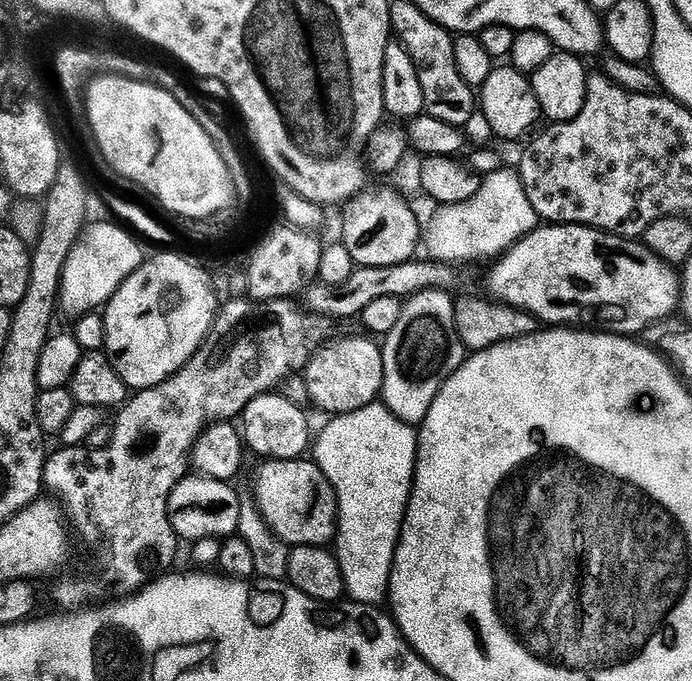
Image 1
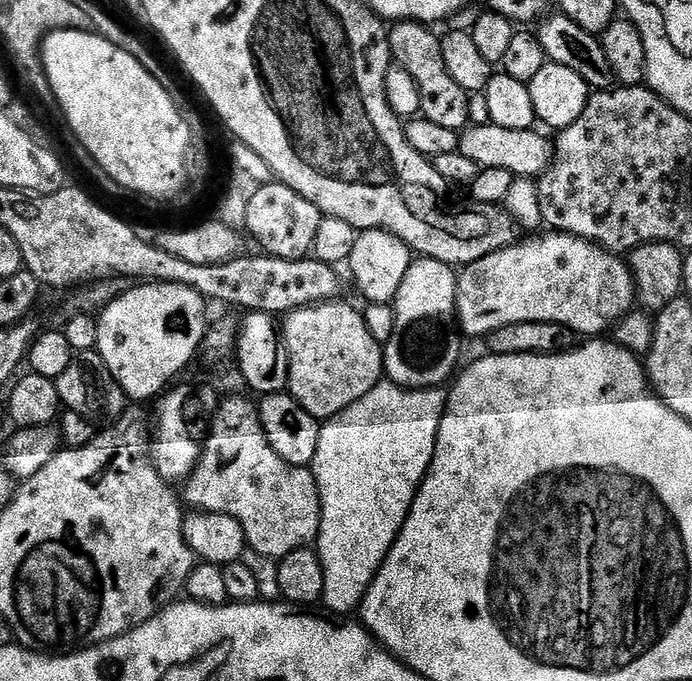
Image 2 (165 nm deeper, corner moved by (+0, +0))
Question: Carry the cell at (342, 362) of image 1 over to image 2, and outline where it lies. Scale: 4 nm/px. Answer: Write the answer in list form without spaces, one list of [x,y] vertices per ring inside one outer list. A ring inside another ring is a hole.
[[[325,302],[310,308],[300,308],[287,313],[282,324],[282,339],[288,352],[287,391],[314,419],[327,422],[342,410],[354,406],[358,398],[366,398],[384,376],[384,353],[382,346],[370,334],[363,315],[348,304]]]

